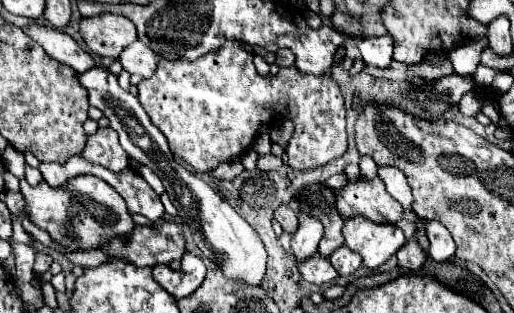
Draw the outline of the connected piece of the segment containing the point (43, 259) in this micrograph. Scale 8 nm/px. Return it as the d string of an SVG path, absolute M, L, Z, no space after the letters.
M37 252L37 258L35 258L35 266L33 266L33 270L39 272L39 274L43 274L43 272L49 270L51 262L53 262L53 258L51 258L49 254L45 254L45 252Z

